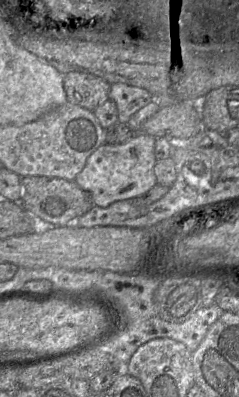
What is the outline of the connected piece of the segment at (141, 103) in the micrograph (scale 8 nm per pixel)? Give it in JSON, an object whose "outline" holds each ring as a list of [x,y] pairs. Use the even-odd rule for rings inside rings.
{"outline":[[[124,83],[110,84],[109,98],[117,106],[118,122],[124,124],[152,101],[152,95],[146,89]]]}

